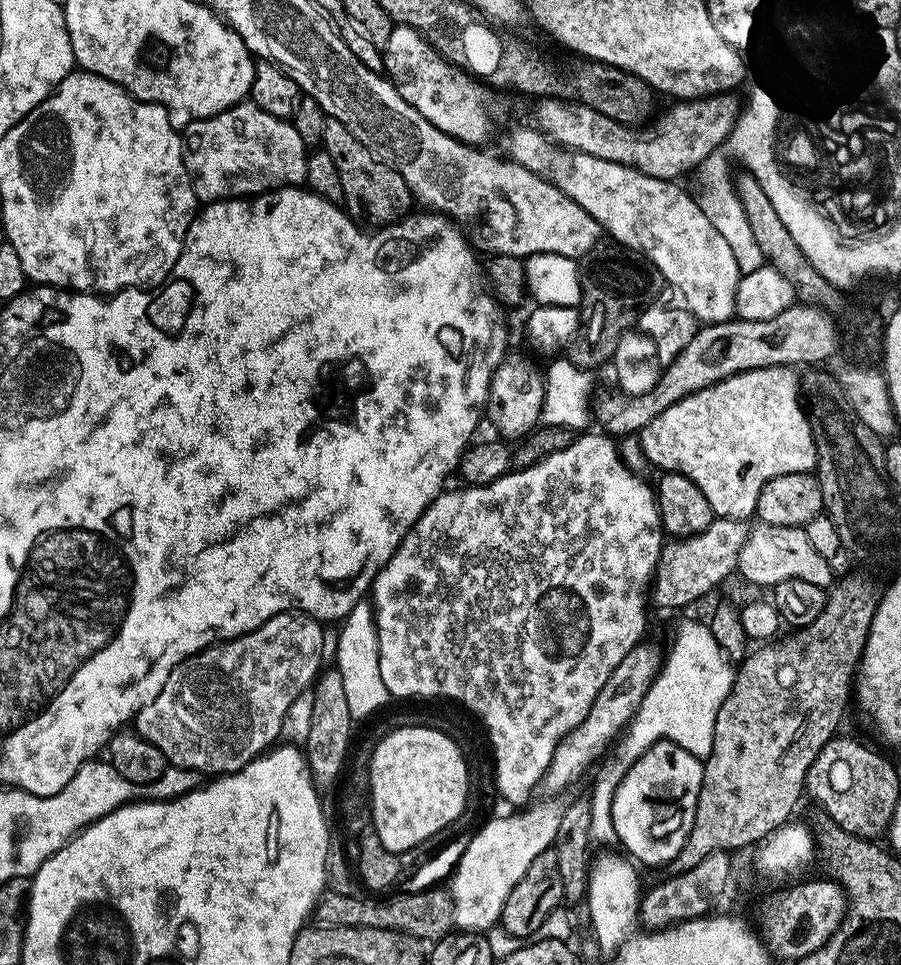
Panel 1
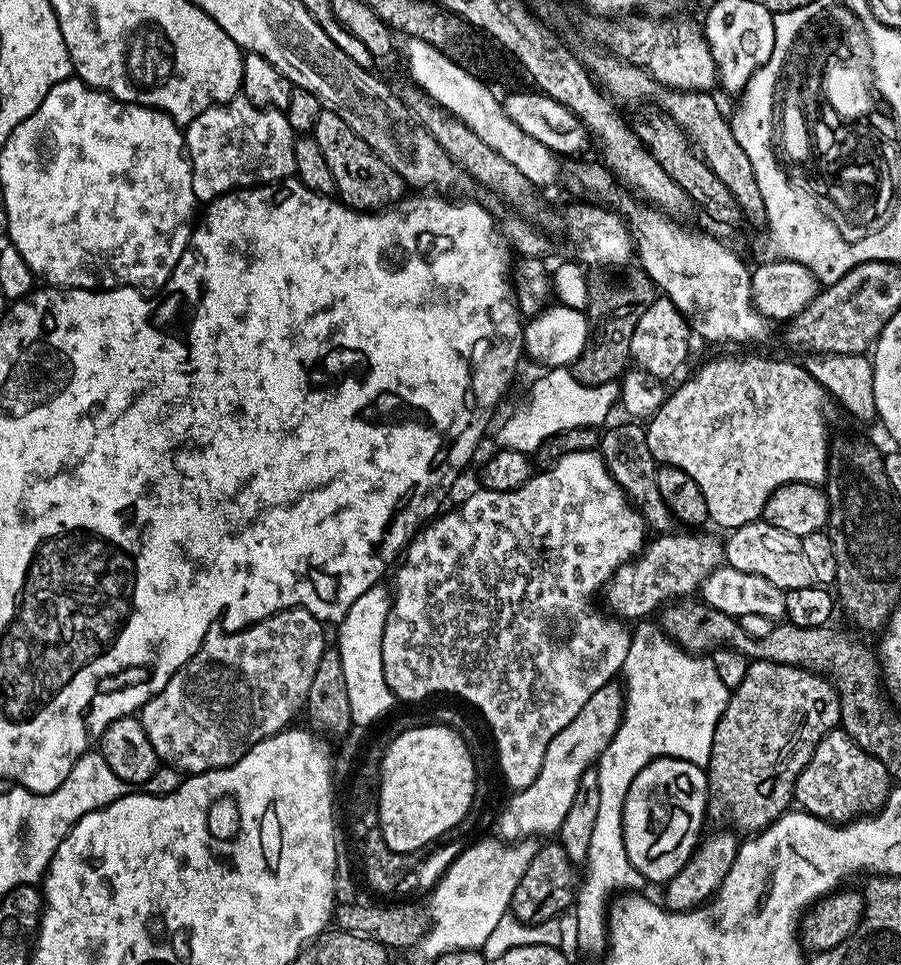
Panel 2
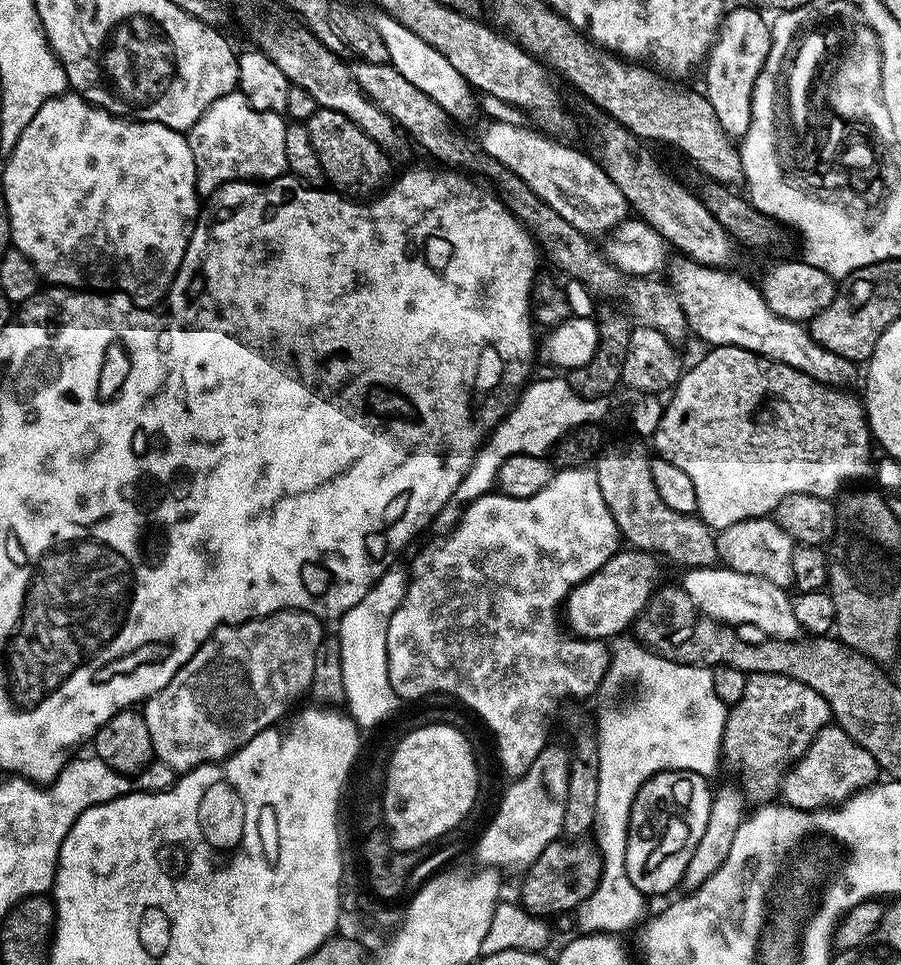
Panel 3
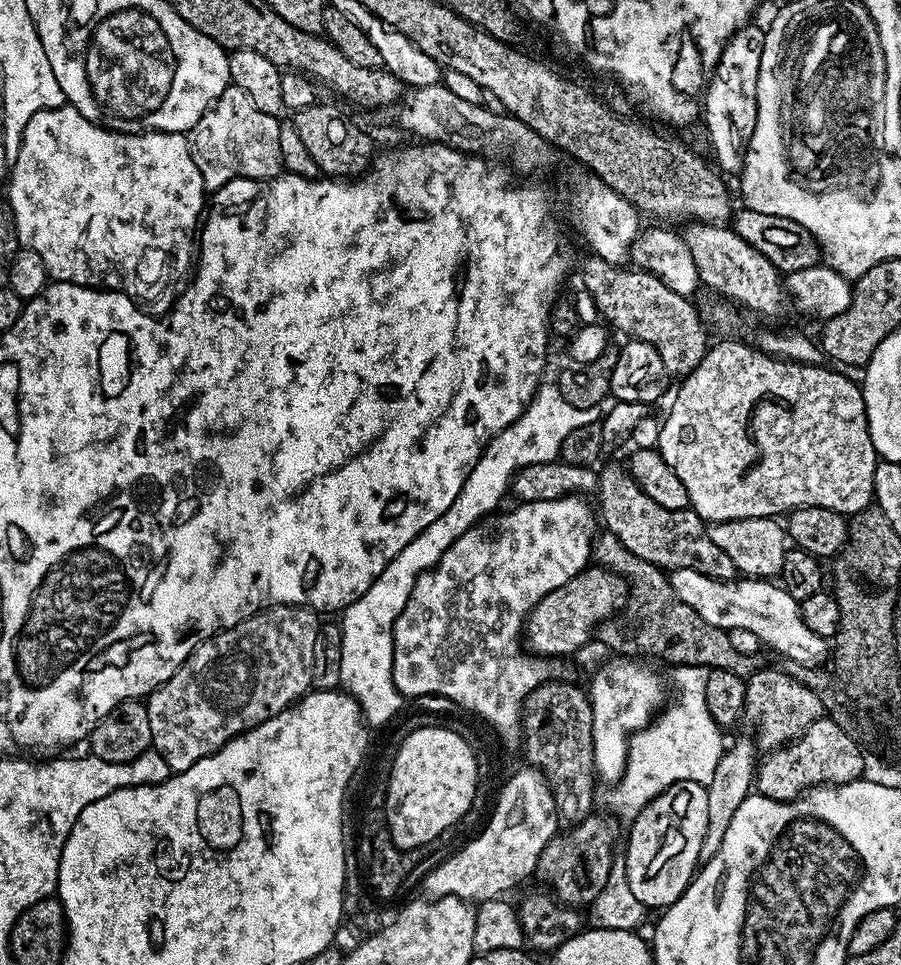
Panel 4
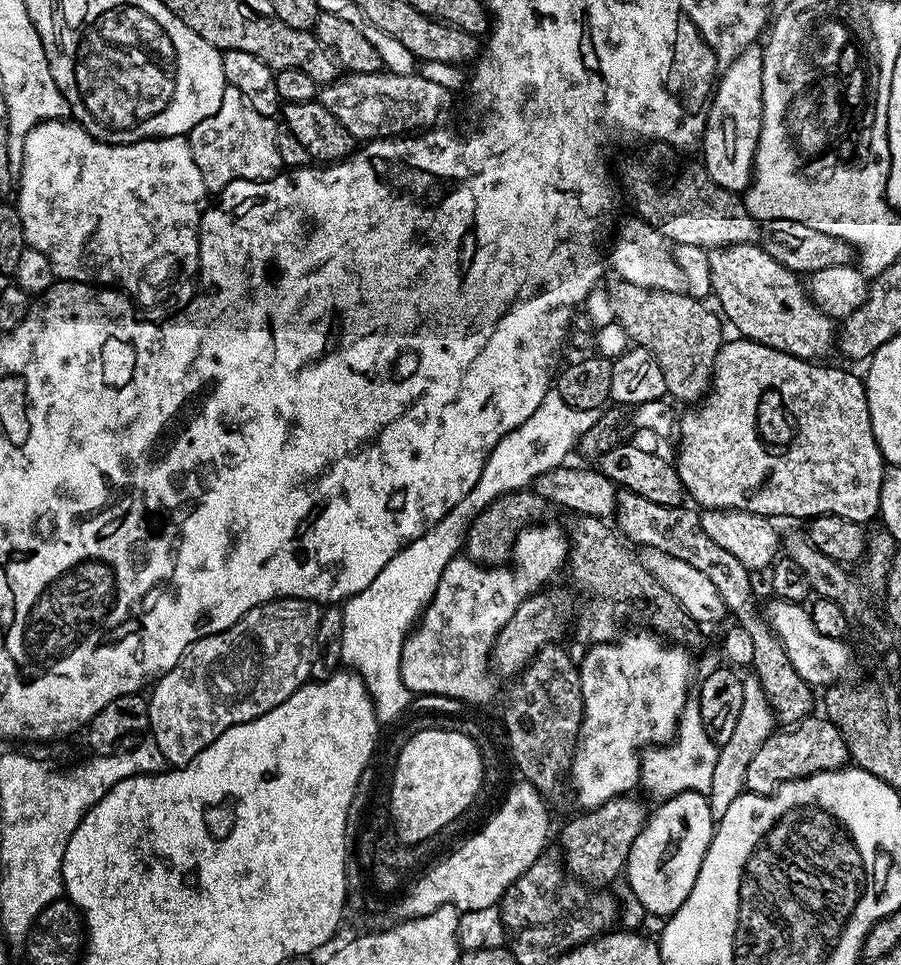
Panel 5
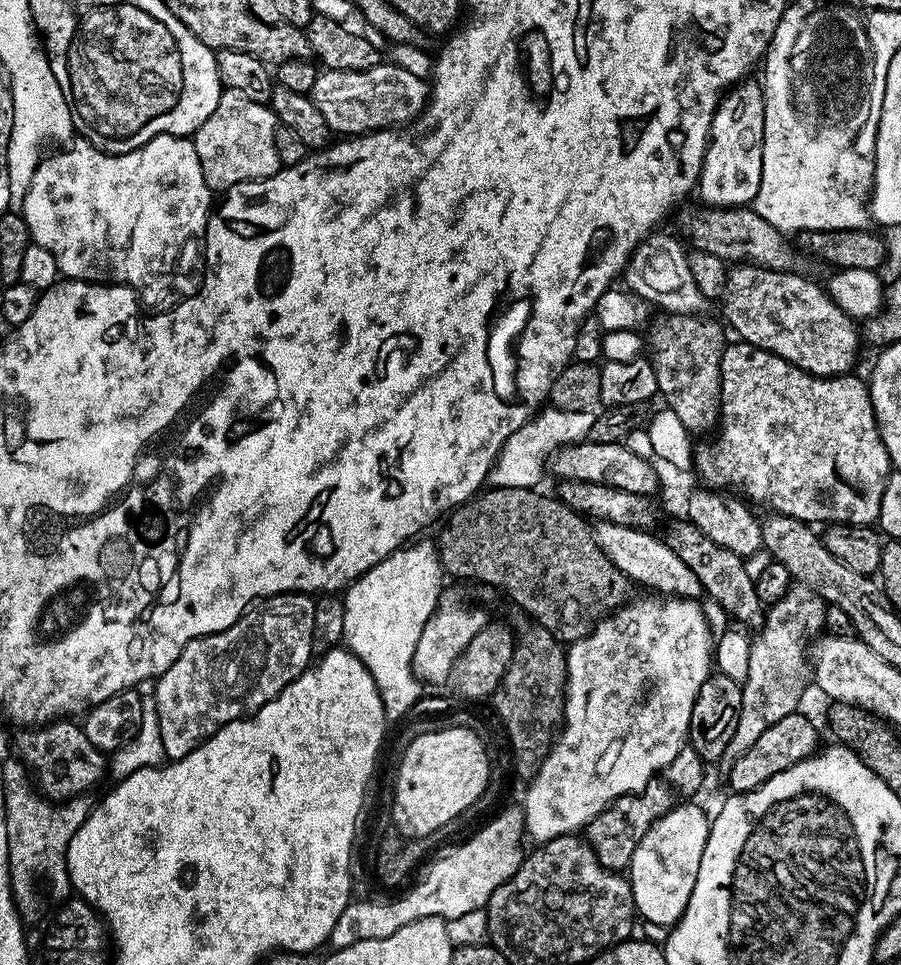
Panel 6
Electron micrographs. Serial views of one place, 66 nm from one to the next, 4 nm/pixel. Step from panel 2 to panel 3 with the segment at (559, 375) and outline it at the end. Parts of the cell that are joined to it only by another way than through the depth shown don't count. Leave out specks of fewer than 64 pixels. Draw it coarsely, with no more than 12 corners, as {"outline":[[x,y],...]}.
{"outline":[[533,379],[476,451],[436,515],[451,532],[462,506],[496,488],[514,454],[544,456],[580,424],[603,421],[567,379]]}

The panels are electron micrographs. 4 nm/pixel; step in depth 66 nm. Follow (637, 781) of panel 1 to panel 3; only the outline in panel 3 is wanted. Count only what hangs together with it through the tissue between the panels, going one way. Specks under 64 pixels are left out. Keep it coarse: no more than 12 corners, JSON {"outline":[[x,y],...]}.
{"outline":[[660,772],[638,790],[626,874],[645,898],[681,887],[713,789]]}

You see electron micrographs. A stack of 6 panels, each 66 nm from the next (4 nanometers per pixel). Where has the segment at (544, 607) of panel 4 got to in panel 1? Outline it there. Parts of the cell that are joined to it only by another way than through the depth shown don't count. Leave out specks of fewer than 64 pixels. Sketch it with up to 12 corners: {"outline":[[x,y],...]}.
{"outline":[[745,521],[669,539],[651,603],[684,608],[736,572]]}

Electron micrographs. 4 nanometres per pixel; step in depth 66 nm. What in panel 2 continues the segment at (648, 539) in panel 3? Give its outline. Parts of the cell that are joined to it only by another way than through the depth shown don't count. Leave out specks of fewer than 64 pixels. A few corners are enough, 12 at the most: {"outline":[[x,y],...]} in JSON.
{"outline":[[624,422],[601,433],[608,472],[645,525],[674,526],[658,492],[647,429]]}

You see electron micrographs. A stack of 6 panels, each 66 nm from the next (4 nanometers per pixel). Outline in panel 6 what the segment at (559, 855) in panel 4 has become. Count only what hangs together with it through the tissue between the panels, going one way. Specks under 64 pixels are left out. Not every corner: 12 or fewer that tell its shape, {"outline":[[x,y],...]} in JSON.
{"outline":[[653,778],[586,826],[598,862],[623,873],[673,789]]}

